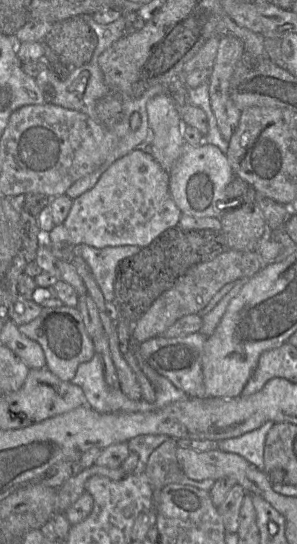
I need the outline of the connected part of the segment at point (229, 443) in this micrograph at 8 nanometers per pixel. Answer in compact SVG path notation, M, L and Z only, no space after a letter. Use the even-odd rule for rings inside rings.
M267 421L240 436L221 439L217 441L217 449L239 454L259 470L264 471L264 444L266 435L274 423L276 422Z

